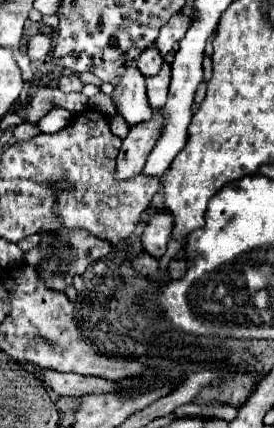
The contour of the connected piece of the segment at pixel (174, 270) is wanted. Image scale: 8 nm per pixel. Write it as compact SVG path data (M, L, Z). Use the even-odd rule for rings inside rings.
M173 259L173 261L169 263L167 271L169 271L169 275L171 275L173 279L181 279L181 277L185 275L185 271L187 271L187 261L185 261L185 259Z

